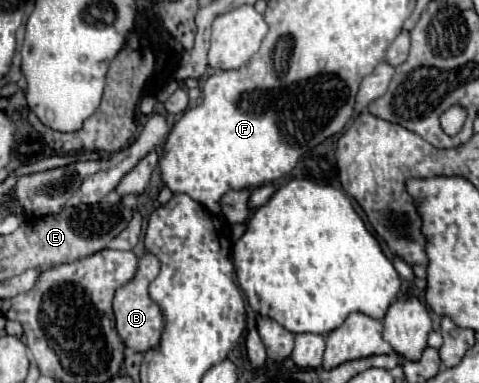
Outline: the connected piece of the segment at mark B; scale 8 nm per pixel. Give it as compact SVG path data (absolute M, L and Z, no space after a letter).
M146 252L138 262L138 272L134 280L130 280L126 286L116 290L114 296L114 316L116 316L116 330L126 342L130 350L136 352L148 352L156 344L160 344L160 336L164 334L164 312L160 312L160 306L148 296L148 286L156 276L160 274L160 260L158 256L152 256Z

